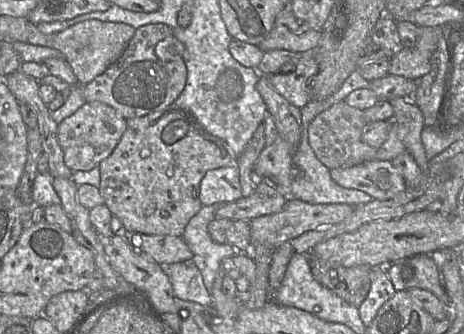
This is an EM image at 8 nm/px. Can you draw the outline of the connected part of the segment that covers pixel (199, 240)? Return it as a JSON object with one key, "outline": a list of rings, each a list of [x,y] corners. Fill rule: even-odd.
{"outline":[[[202,205],[202,208],[198,212],[198,214],[196,214],[194,217],[190,219],[188,225],[185,228],[185,232],[183,234],[183,238],[186,244],[188,245],[188,247],[193,253],[193,258],[191,262],[195,266],[197,266],[197,268],[200,270],[202,277],[203,277],[205,287],[207,288],[210,294],[211,294],[215,279],[219,275],[219,269],[220,269],[220,266],[223,260],[230,260],[235,254],[242,253],[242,252],[237,252],[235,247],[233,247],[229,243],[219,244],[219,243],[214,242],[211,239],[209,232],[208,232],[208,225],[210,222],[212,222],[215,219],[215,213],[216,213],[218,206],[219,205],[210,205],[210,206]]]}

